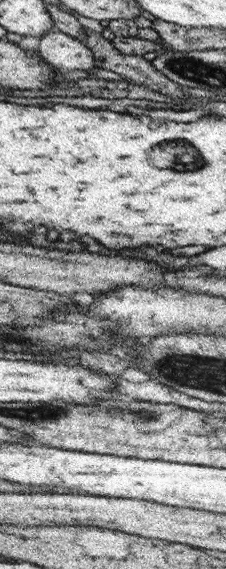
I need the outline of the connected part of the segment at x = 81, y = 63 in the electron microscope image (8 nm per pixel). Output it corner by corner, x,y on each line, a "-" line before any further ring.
54,30
41,34
39,40
39,58
54,69
87,71
95,65
93,52
76,38

